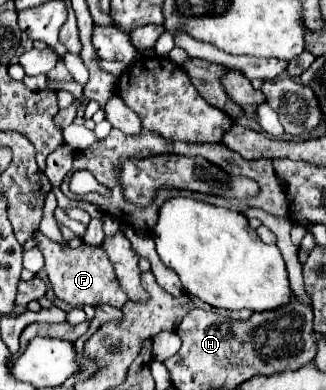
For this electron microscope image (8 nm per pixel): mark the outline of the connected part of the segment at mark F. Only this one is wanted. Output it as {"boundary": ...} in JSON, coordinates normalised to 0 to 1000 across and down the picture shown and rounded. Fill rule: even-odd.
{"boundary":[[[110,595],[104,610],[123,621],[117,636],[129,641],[135,662],[141,662],[141,682],[135,697],[153,718],[153,733],[172,754],[178,769],[196,769],[215,785],[252,790],[252,785],[301,785],[301,779],[337,779],[356,790],[374,790],[393,774],[387,749],[374,744],[374,733],[362,728],[362,713],[350,703],[344,677],[331,672],[325,646],[313,641],[313,631],[270,631],[270,626],[245,626],[239,636],[215,636],[215,631],[190,631],[166,615],[147,615],[135,600]]]}

